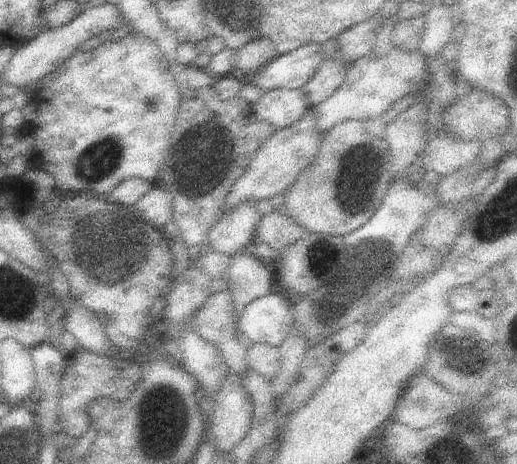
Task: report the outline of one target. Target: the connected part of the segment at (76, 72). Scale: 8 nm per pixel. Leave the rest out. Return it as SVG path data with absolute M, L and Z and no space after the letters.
M129 31L126 37L122 39L110 39L103 41L92 51L81 51L80 48L74 51L59 67L56 67L49 75L46 75L35 90L35 99L33 104L37 110L37 117L33 122L24 122L22 124L21 133L30 135L34 139L34 147L32 154L35 160L32 159L34 166L46 171L52 178L55 189L62 194L80 194L87 192L103 199L107 199L108 195L121 182L129 178L142 179L150 183L158 183L159 172L165 157L165 152L170 146L171 132L177 117L177 112L180 106L180 93L178 92L176 81L168 70L167 62L164 60L164 55L159 51L156 43L153 40L147 39L140 33Z

